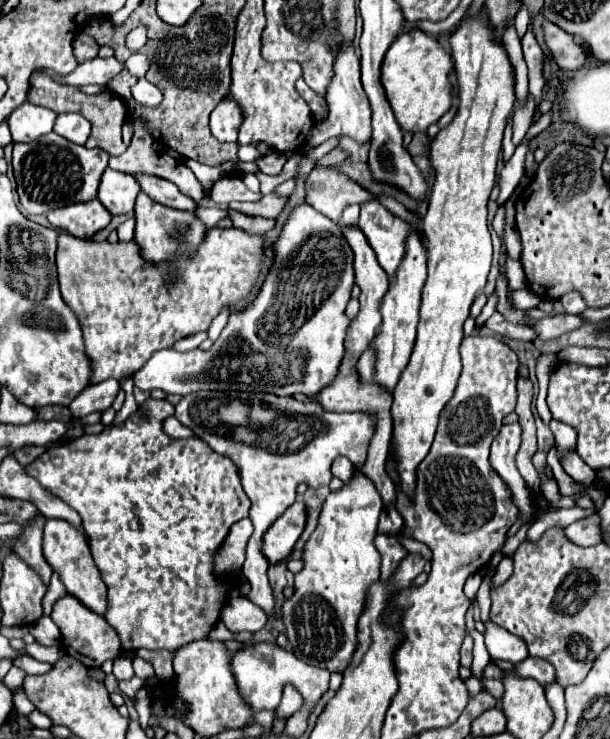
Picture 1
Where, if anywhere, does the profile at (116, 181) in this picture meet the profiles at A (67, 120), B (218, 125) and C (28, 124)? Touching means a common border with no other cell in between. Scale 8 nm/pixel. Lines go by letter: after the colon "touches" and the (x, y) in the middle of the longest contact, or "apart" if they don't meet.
A: apart
B: apart
C: apart

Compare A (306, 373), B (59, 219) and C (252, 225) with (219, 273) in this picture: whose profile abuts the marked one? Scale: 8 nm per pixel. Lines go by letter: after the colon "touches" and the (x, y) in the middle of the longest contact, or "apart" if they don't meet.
A: touches (153, 353)
B: touches (75, 235)
C: touches (246, 231)

